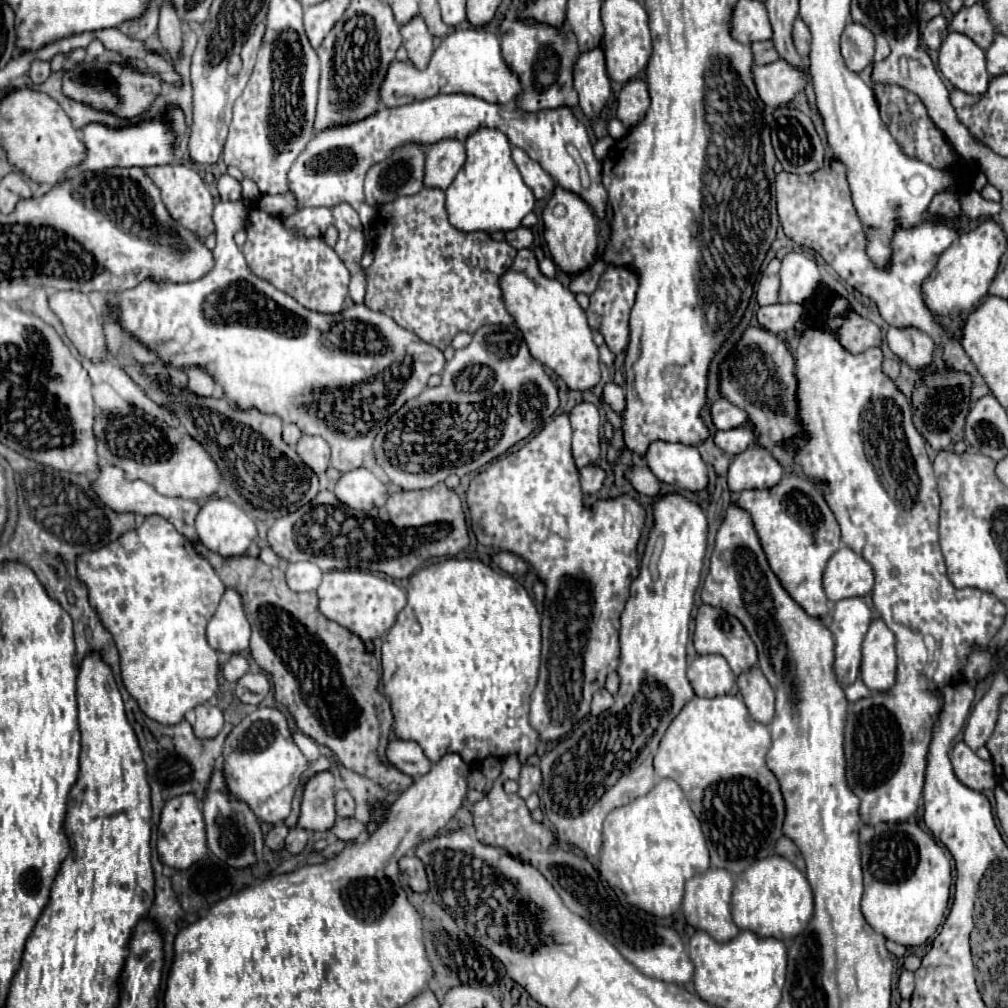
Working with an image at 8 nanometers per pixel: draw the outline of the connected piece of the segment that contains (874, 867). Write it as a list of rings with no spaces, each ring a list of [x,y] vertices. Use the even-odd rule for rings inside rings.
[[[916,822],[880,824],[870,844],[862,846],[864,896],[862,912],[868,924],[902,946],[924,944],[944,922],[949,910],[951,856]]]

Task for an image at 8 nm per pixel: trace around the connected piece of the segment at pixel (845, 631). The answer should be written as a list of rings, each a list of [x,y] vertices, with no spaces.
[[[844,598],[834,606],[830,630],[834,632],[834,672],[840,686],[850,686],[860,672],[862,638],[872,622],[870,608],[862,598]]]

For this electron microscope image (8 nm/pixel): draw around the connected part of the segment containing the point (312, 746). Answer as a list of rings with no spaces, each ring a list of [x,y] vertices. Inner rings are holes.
[[[296,732],[294,736],[294,742],[296,742],[296,746],[304,752],[304,756],[308,758],[308,760],[316,760],[320,754],[316,752],[316,740],[312,740],[310,736],[306,736],[306,734],[302,734],[302,732]]]

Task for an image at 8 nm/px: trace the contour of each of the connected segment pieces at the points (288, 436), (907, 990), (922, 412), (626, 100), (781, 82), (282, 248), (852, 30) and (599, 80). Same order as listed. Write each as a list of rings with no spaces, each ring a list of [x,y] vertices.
[[[286,424],[286,426],[284,426],[284,434],[282,434],[282,438],[284,438],[286,444],[294,446],[294,444],[300,440],[300,436],[302,436],[302,432],[300,432],[300,428],[298,428],[296,424]]]
[[[902,970],[900,974],[900,982],[898,982],[898,990],[902,994],[902,998],[910,998],[914,992],[914,974],[908,970]]]
[[[944,372],[926,378],[912,396],[914,404],[914,426],[930,442],[934,450],[948,450],[954,442],[962,440],[966,416],[970,412],[970,376],[964,372]]]
[[[640,78],[630,80],[622,88],[622,92],[618,96],[618,112],[616,112],[616,118],[626,128],[632,128],[632,126],[640,124],[640,120],[644,120],[648,106],[650,106],[650,96],[648,96],[646,82],[640,80]]]
[[[776,60],[766,66],[752,68],[758,94],[768,106],[792,102],[806,88],[806,72],[786,60]]]
[[[248,224],[246,234],[248,240],[242,246],[242,252],[252,274],[290,294],[308,310],[324,314],[342,310],[348,296],[350,272],[322,238],[298,238],[292,230],[284,228],[284,224]]]
[[[848,22],[842,32],[842,56],[852,72],[862,72],[874,56],[874,34],[864,24]]]
[[[600,48],[582,52],[574,66],[574,90],[578,92],[578,104],[584,116],[598,118],[610,98],[610,80]]]

